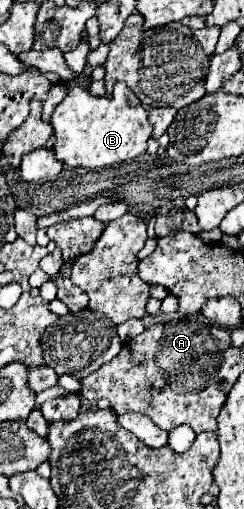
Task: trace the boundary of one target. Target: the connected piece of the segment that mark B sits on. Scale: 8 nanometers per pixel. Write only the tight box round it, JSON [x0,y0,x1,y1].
[51,83,153,169]

